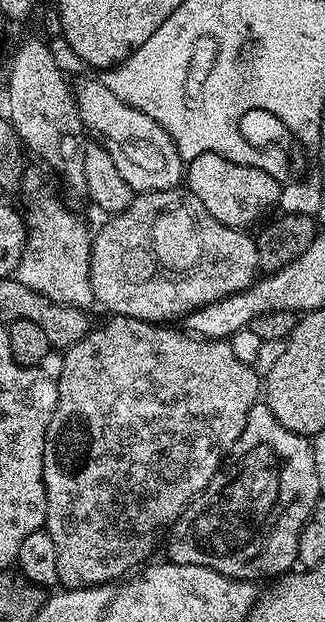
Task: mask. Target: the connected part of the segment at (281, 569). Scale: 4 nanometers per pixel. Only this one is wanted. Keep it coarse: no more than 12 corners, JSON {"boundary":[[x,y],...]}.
{"boundary":[[293,497],[211,571],[240,581],[276,579],[298,564],[309,516]]}

